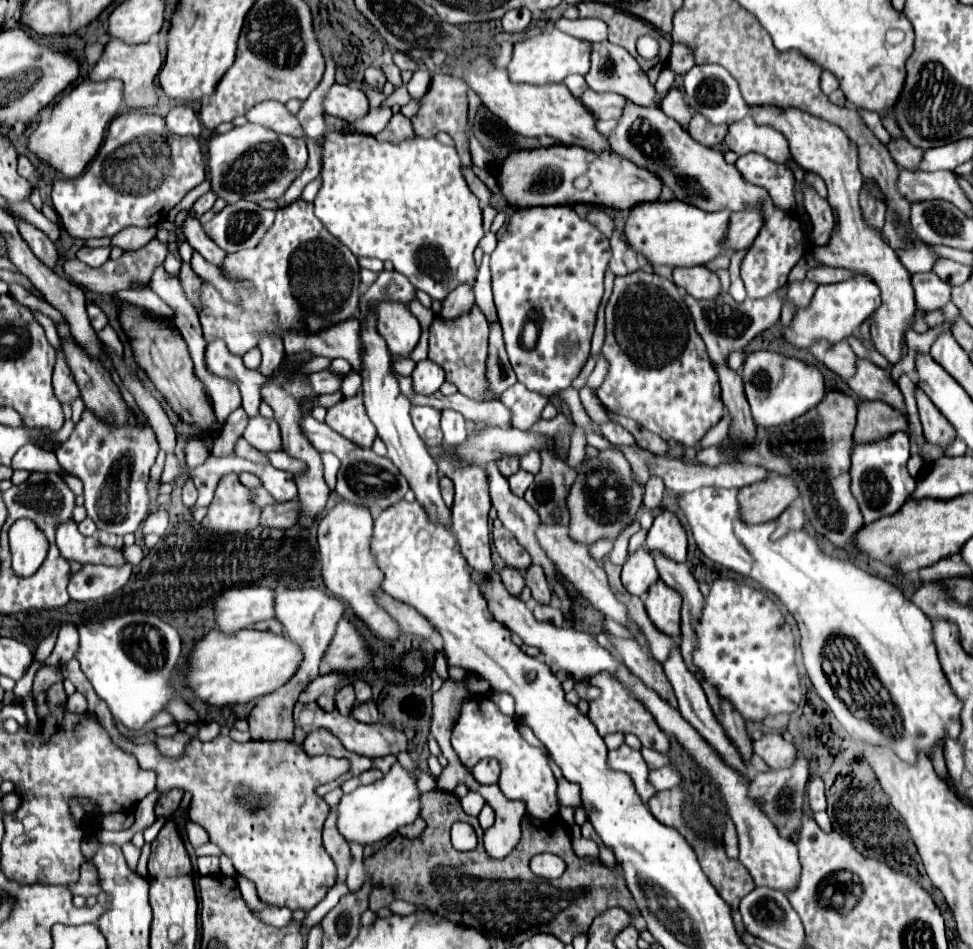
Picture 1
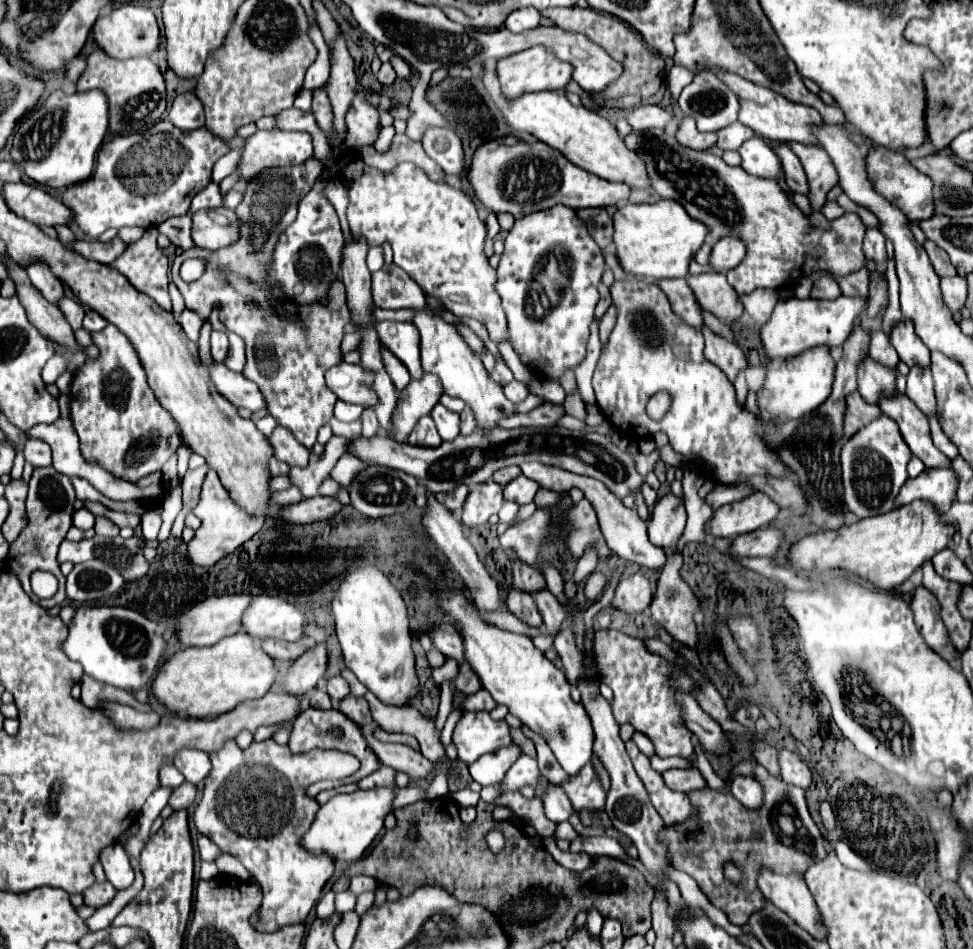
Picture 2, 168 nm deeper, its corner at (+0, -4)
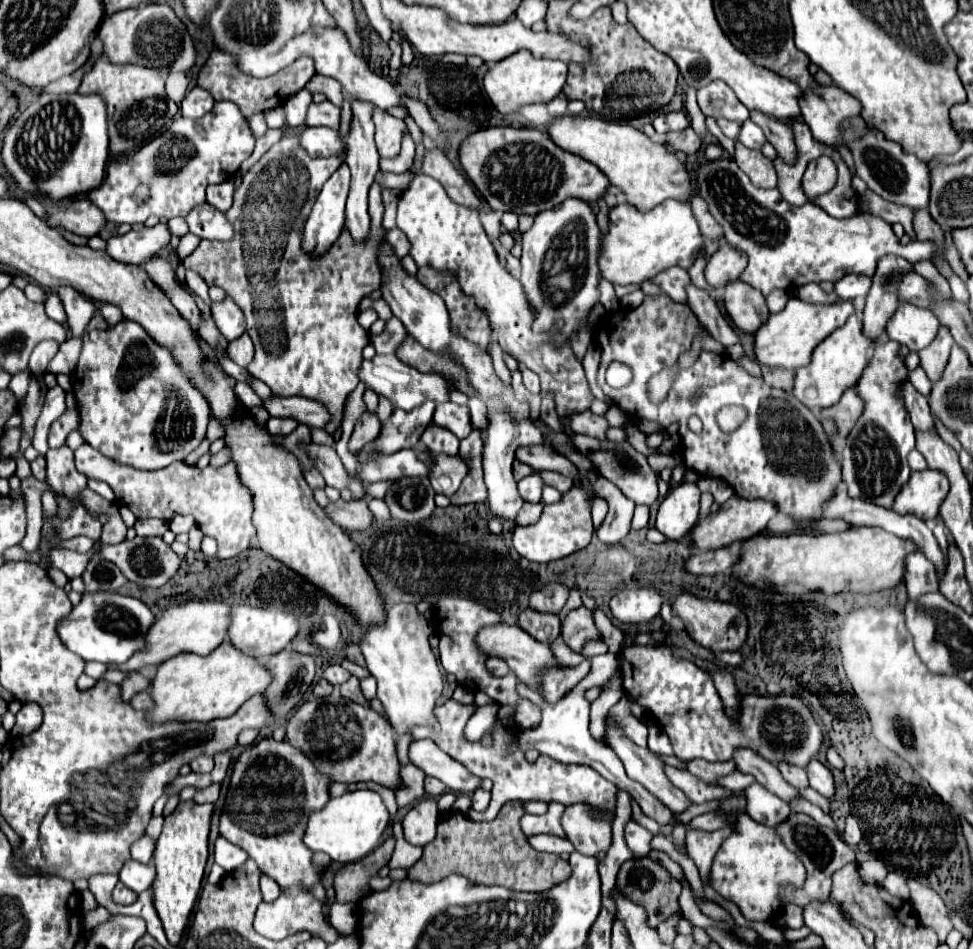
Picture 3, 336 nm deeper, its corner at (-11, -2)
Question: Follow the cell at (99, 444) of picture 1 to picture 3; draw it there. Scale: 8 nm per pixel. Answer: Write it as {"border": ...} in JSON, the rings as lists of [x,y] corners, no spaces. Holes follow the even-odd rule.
{"border":[[[123,319],[111,331],[87,331],[83,335],[79,363],[71,373],[71,385],[81,415],[81,437],[109,459],[137,469],[163,469],[175,461],[183,461],[205,439],[211,419],[207,399],[195,389],[187,375],[171,351],[155,343],[135,321]]]}

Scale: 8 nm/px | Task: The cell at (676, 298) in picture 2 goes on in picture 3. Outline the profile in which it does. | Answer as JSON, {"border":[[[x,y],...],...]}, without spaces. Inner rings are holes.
{"border":[[[671,267],[663,273],[659,273],[655,279],[653,279],[655,285],[659,285],[673,301],[677,303],[685,303],[685,285],[691,283],[689,275],[685,269],[679,269],[679,267]]]}

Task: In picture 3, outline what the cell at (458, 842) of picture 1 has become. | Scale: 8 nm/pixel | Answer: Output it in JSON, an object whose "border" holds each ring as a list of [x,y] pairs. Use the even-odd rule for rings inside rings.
{"border":[[[479,789],[479,791],[475,791],[475,793],[473,793],[473,799],[471,799],[471,801],[473,801],[473,805],[471,805],[471,807],[473,807],[475,811],[485,811],[485,809],[487,809],[487,805],[489,805],[490,799],[491,793],[489,791]]]}

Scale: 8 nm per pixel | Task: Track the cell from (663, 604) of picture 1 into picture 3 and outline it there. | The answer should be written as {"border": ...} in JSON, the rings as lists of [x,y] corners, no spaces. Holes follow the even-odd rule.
{"border":[[[679,595],[677,601],[673,603],[675,611],[679,613],[679,617],[685,623],[685,631],[687,635],[697,641],[699,645],[719,653],[719,651],[739,651],[743,647],[743,643],[747,641],[747,617],[745,613],[731,605],[731,603],[723,603],[723,601],[709,601],[709,599],[699,599],[693,595]]]}

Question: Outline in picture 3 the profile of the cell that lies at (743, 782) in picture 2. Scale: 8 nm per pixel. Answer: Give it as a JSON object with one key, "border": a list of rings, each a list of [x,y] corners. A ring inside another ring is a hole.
{"border":[[[753,783],[751,787],[745,789],[745,797],[747,797],[747,813],[767,825],[767,827],[777,827],[779,823],[787,821],[791,809],[785,801],[781,801],[779,797],[775,797],[773,793],[769,793],[767,789],[763,789],[763,785]]]}

